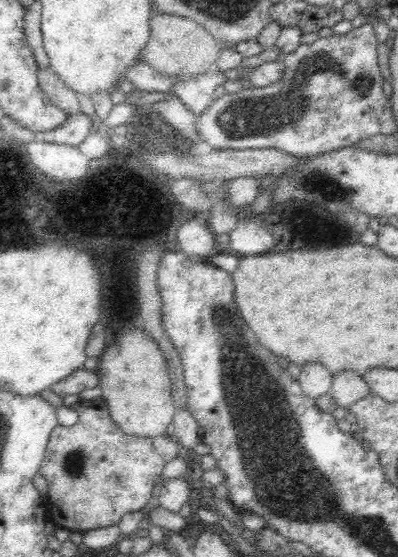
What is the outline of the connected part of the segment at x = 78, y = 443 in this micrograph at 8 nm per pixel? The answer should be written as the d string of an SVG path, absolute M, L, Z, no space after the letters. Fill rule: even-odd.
M102 397L81 399L70 408L78 412L79 420L69 428L60 424L53 428L40 466L40 474L45 477L48 490L48 524L50 528L59 527L79 533L112 527L119 524L125 514L140 511L149 503L166 462L153 448L152 440L126 436L116 426Z

